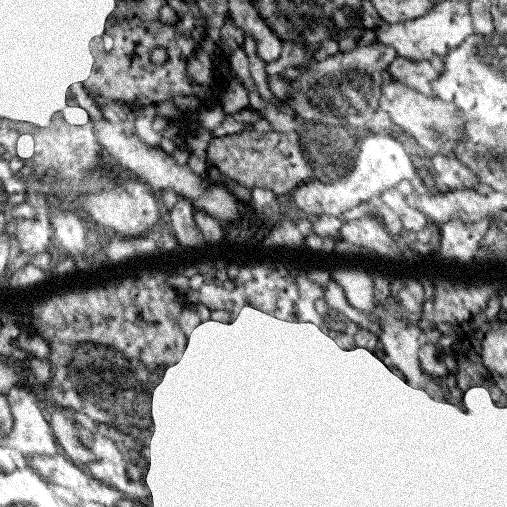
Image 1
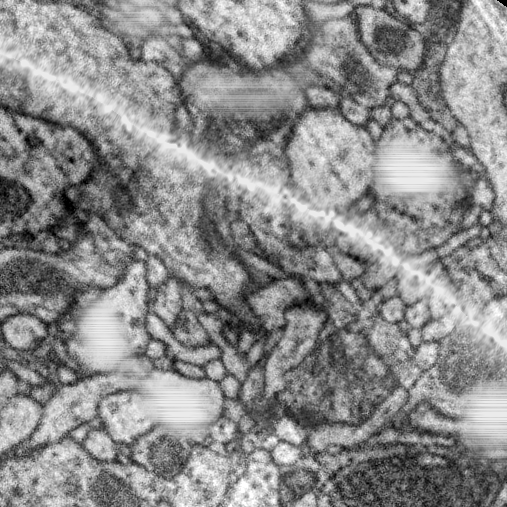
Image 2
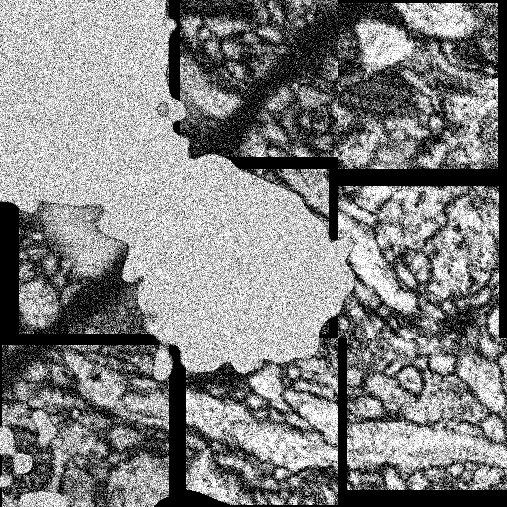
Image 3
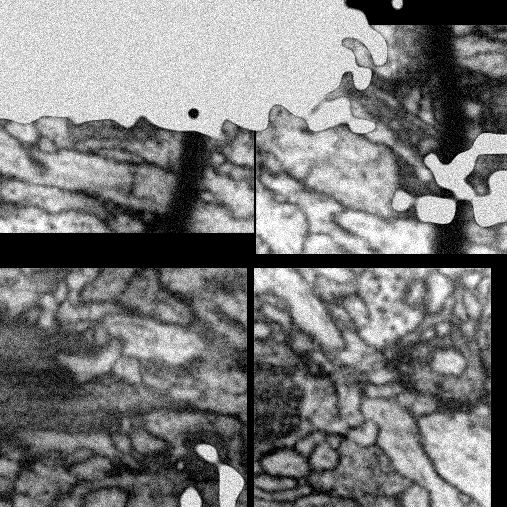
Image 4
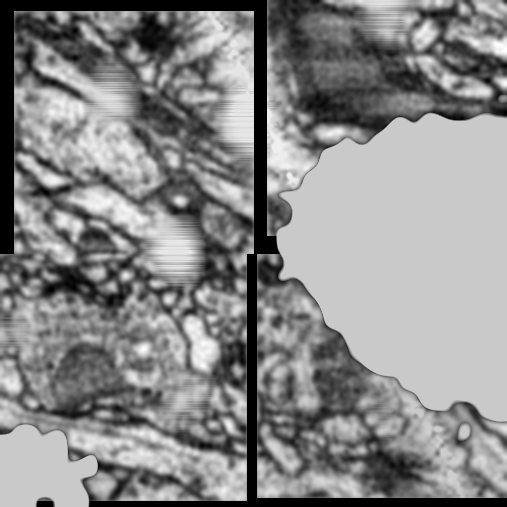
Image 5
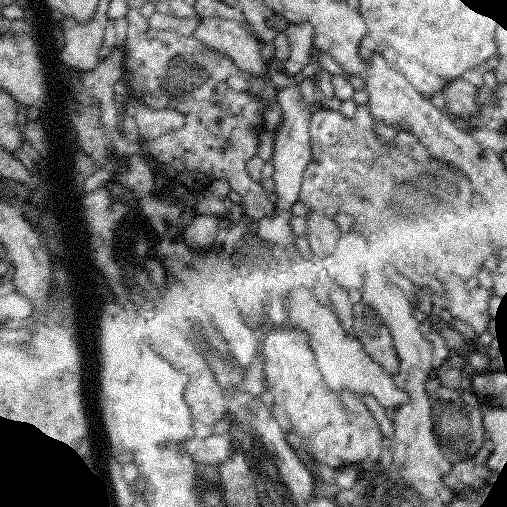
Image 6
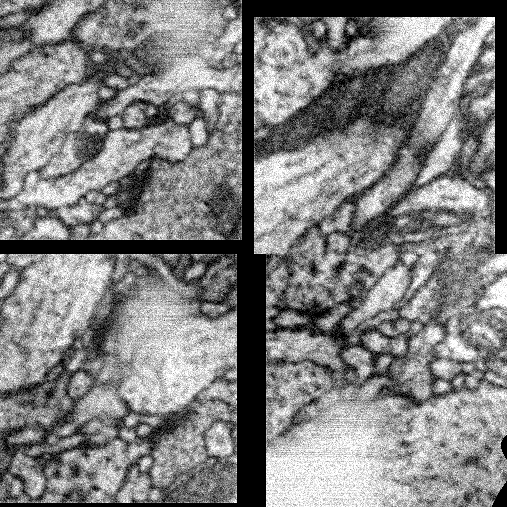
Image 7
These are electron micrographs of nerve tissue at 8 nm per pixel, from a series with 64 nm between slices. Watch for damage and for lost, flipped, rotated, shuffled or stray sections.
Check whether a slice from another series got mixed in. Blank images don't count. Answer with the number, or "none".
2

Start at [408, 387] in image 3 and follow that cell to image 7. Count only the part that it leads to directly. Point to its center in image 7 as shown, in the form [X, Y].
[140, 492]

